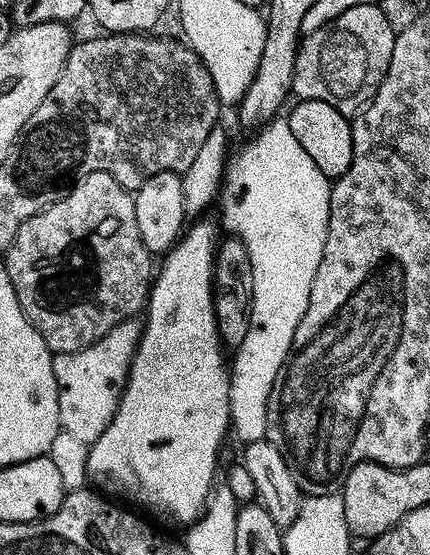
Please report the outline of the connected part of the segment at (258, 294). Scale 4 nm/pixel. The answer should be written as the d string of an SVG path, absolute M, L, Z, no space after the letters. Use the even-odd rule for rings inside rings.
M273 119L263 126L255 134L256 137L249 145L244 145L240 149L240 154L233 156L226 165L226 180L222 185L222 198L219 200L222 213L224 215L224 225L228 228L229 234L235 235L243 241L246 251L250 255L250 267L252 268L252 314L248 320L248 331L246 339L239 345L235 352L235 361L230 367L230 380L228 383L228 398L230 399L230 415L232 416L230 422L231 432L236 433L236 437L240 443L247 443L250 441L263 441L269 436L270 421L268 425L268 400L273 400L274 390L277 388L278 382L282 377L282 370L285 368L286 362L292 352L292 340L296 334L298 323L302 319L302 315L308 306L310 299L310 287L314 275L318 271L318 263L324 254L326 247L326 235L328 234L328 212L330 211L330 195L332 194L332 187L329 178L324 176L322 171L318 171L318 167L314 163L314 159L310 159L310 155L306 155L306 151L302 147L302 143L298 143L298 139L294 139L294 131L290 131L290 123L286 119Z

